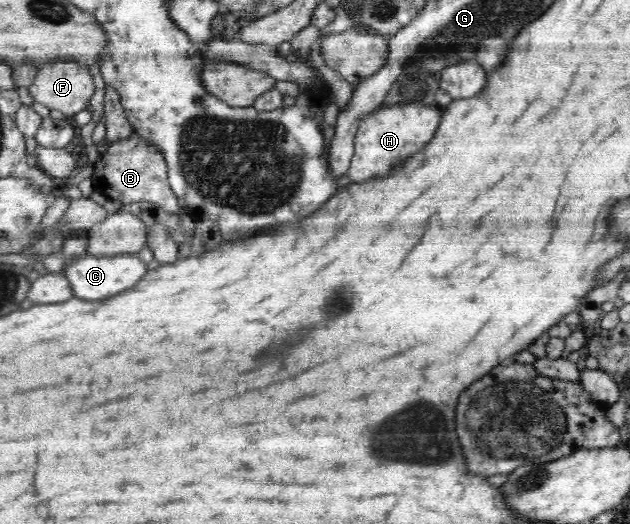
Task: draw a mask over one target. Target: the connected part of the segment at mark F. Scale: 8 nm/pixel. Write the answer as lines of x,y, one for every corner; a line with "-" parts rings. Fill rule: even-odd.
59,60
51,65
39,66
35,81
28,86
34,101
40,102
50,110
60,110
66,116
72,117
87,108
89,98
95,92
95,83
88,68
81,62

